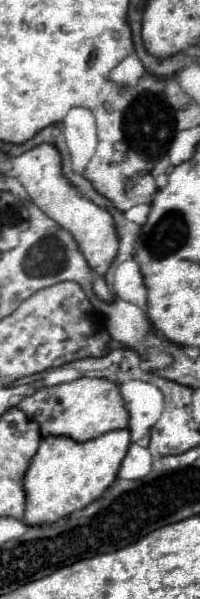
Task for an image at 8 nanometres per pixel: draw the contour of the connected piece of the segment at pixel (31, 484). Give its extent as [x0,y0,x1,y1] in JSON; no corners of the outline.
[24,430,130,524]

